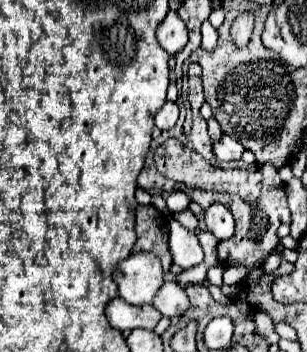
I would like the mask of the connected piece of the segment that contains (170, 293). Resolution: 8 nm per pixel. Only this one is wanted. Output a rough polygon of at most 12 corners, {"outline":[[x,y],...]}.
{"outline":[[167,282],[153,306],[167,318],[183,316],[189,298],[179,284]]}

